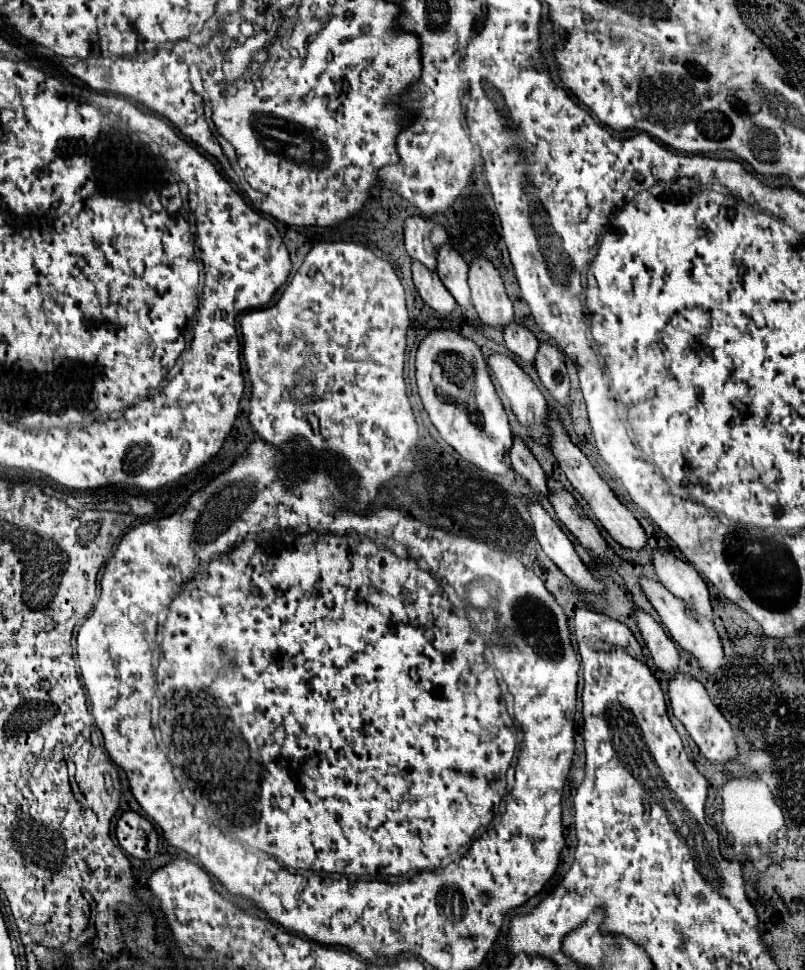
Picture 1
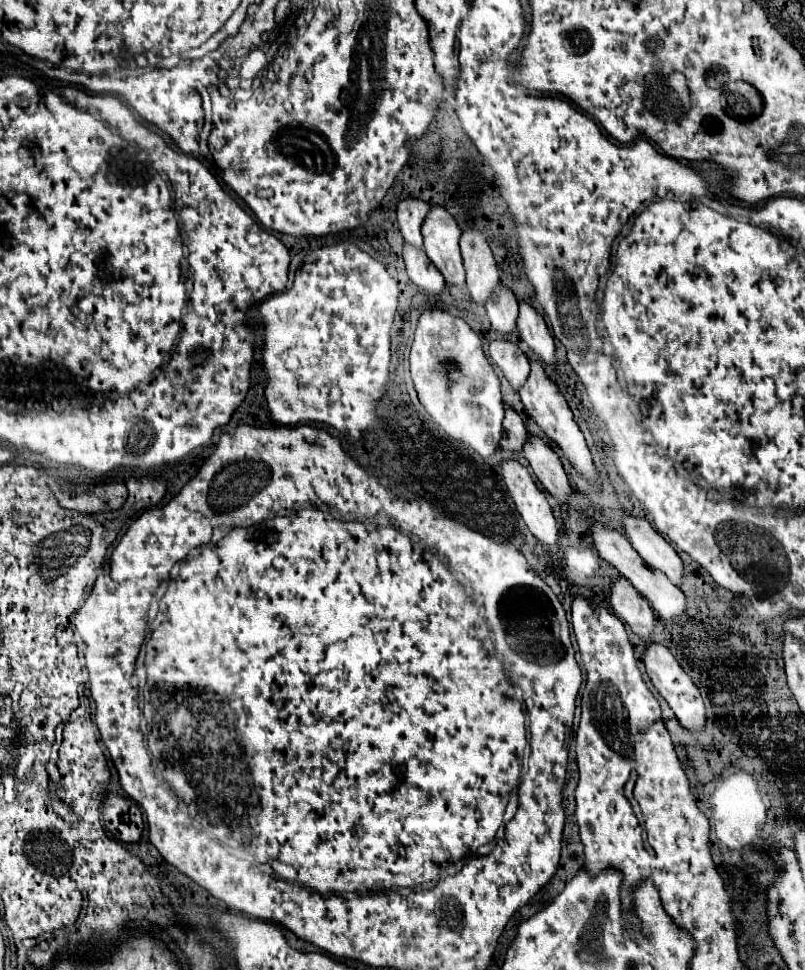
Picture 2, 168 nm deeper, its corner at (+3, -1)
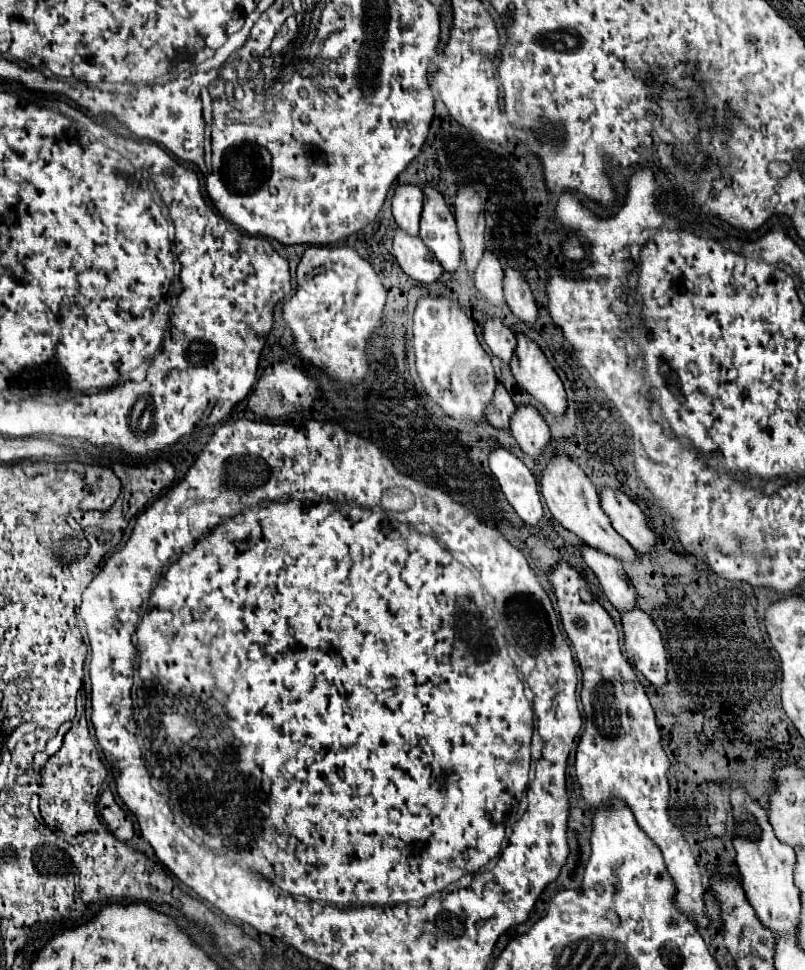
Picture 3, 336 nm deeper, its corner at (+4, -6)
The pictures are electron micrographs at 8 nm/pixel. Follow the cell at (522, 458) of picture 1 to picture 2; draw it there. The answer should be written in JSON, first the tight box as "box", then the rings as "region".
{"box":[501,406,529,454],"region":[[[505,406],[503,428],[505,428],[505,436],[501,440],[501,448],[515,452],[515,454],[523,454],[523,448],[525,448],[525,442],[529,440],[529,434],[523,424],[523,418],[515,410],[511,410],[509,406]]]}

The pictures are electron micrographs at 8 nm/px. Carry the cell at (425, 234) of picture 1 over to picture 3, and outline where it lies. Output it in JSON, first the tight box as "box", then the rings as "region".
{"box":[392,185,422,235],"region":[[[398,185],[392,197],[392,215],[398,223],[398,227],[402,227],[406,233],[410,235],[418,235],[418,221],[420,221],[420,213],[422,213],[422,191],[418,185]]]}

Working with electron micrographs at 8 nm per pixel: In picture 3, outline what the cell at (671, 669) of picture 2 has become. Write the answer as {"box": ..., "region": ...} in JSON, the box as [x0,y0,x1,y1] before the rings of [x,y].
{"box":[622,607,666,687],"region":[[[640,607],[622,613],[624,649],[634,667],[656,687],[666,683],[666,649],[654,621]]]}

